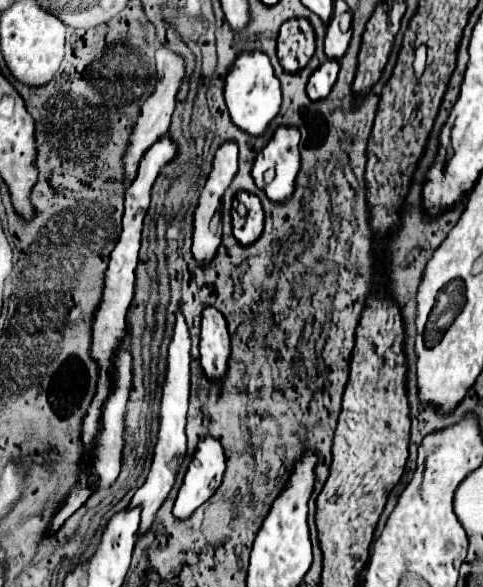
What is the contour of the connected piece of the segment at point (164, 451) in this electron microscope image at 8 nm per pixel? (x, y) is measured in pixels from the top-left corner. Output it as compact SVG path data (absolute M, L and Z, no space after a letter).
M182 310L176 312L176 324L174 324L174 334L168 346L168 358L166 358L166 378L162 384L162 400L160 400L160 426L156 434L156 444L154 444L154 456L152 456L152 466L146 482L136 490L132 496L130 506L140 506L142 508L142 524L140 532L150 530L150 526L156 520L156 512L166 500L174 480L176 472L184 460L186 454L186 410L188 410L188 396L190 396L190 332L184 320Z

